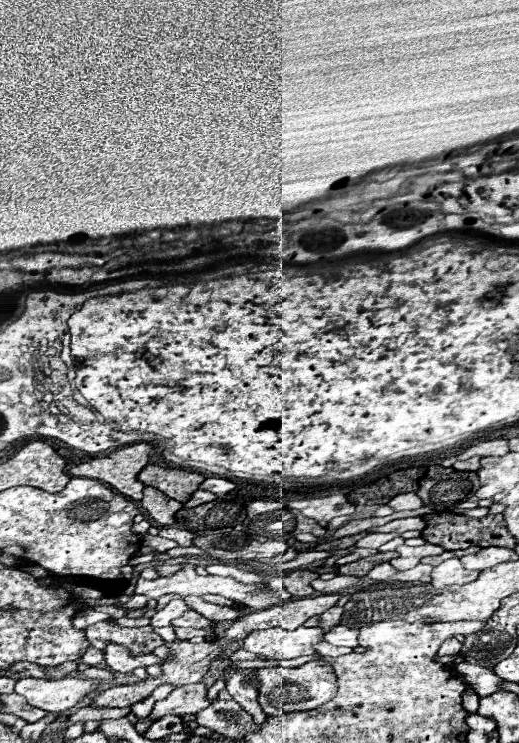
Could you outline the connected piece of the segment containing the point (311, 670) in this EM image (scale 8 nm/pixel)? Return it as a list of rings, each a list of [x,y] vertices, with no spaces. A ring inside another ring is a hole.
[[[310,661],[294,669],[286,667],[264,667],[256,671],[256,687],[260,691],[258,701],[266,715],[276,715],[276,707],[282,711],[308,711],[320,707],[328,699],[332,699],[338,691],[336,673],[332,671],[330,663],[324,661]]]

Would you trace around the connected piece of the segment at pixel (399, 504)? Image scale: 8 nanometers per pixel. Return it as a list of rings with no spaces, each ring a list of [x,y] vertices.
[[[402,493],[390,500],[388,503],[394,511],[412,511],[422,507],[422,501],[416,493]]]

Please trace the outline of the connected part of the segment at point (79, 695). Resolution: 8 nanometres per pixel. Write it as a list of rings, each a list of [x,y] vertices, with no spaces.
[[[64,677],[64,679],[20,679],[16,693],[26,697],[32,707],[52,713],[64,713],[76,707],[84,697],[98,689],[98,681]]]

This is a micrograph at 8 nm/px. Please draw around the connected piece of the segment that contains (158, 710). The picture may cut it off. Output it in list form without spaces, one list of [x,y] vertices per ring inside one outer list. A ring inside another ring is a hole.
[[[196,683],[196,685],[184,685],[184,687],[176,687],[166,699],[154,703],[148,719],[156,721],[164,715],[188,715],[188,713],[198,713],[204,707],[208,707],[206,701],[206,685],[204,683]]]

